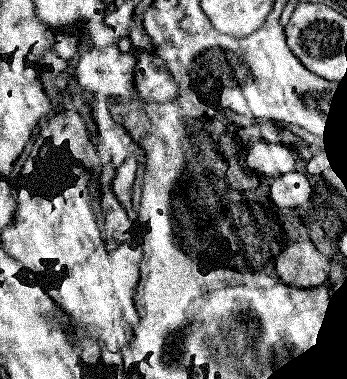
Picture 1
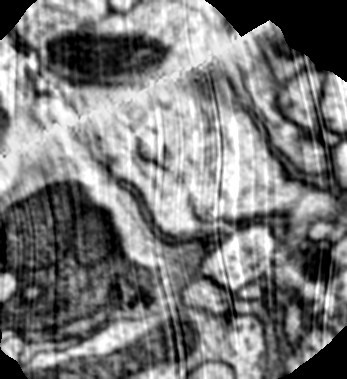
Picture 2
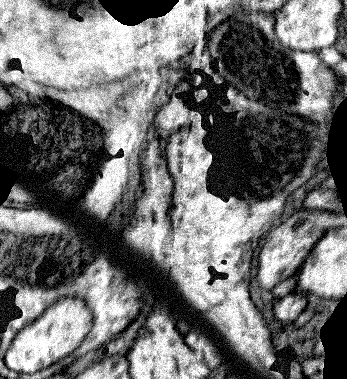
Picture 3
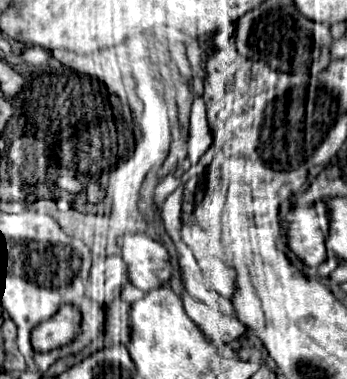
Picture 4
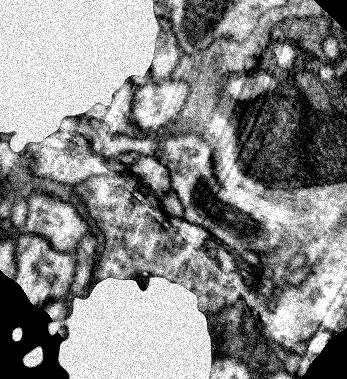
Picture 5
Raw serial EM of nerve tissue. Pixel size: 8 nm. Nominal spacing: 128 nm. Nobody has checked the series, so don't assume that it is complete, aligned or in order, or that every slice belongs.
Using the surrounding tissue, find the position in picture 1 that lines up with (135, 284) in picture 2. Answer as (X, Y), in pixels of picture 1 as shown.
(213, 132)

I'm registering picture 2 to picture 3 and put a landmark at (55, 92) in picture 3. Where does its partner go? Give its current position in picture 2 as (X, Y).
(11, 199)

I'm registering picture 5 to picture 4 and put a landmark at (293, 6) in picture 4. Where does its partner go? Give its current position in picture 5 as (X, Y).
(222, 373)

